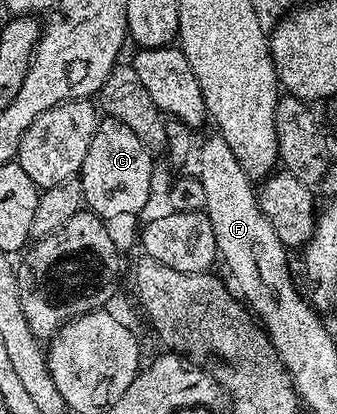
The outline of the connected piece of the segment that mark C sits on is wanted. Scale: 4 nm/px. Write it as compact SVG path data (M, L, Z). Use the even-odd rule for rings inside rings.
M102 117L97 124L95 136L91 136L91 148L87 148L87 157L81 165L81 191L85 197L84 205L102 220L109 218L125 218L128 214L137 214L149 202L149 193L153 190L154 155L150 154L143 143L135 137L135 132L127 128L127 124L119 124L119 120Z

